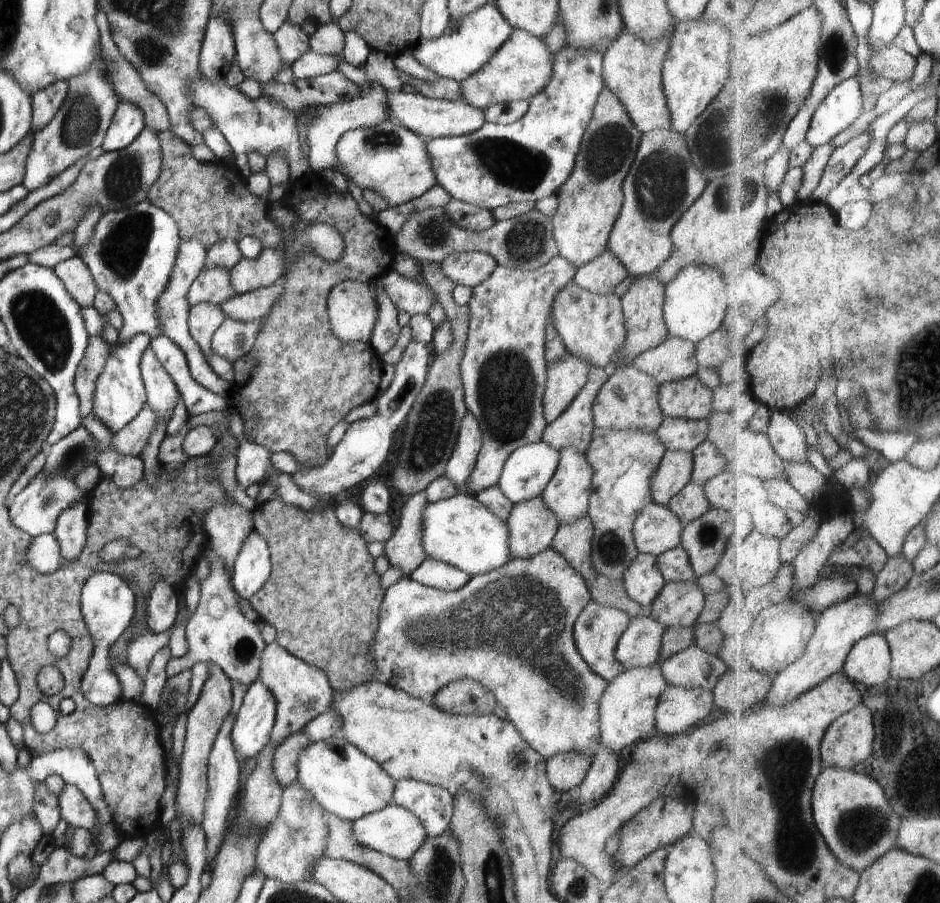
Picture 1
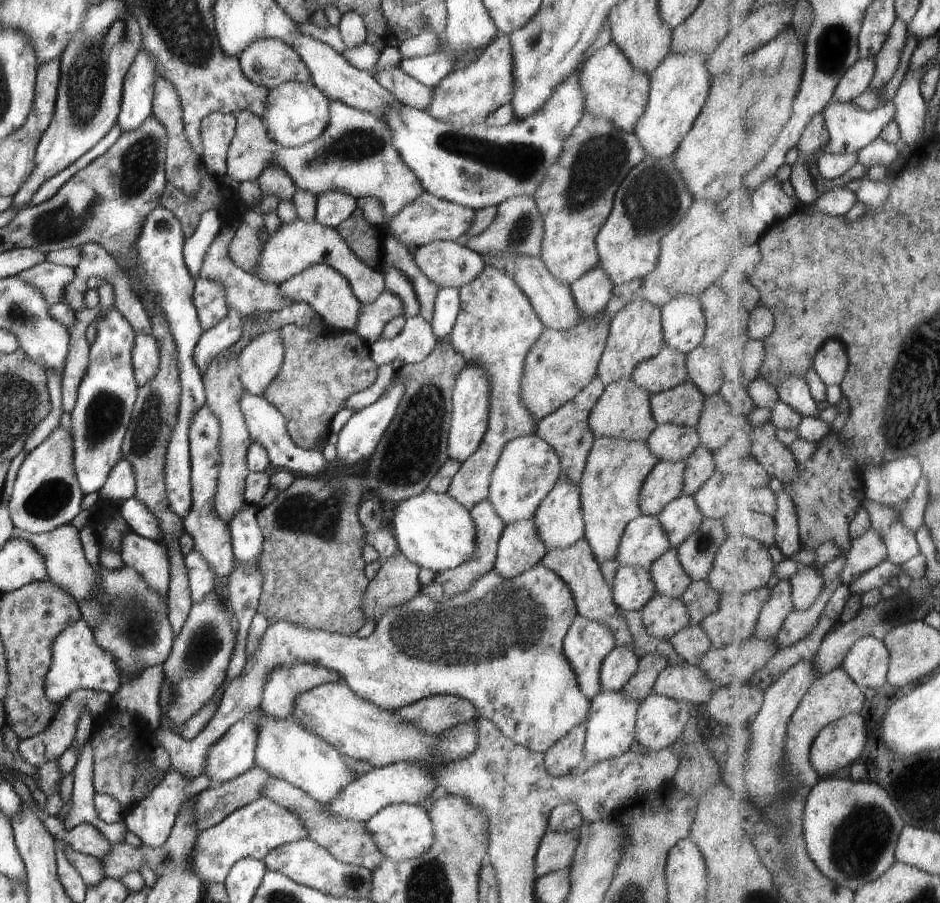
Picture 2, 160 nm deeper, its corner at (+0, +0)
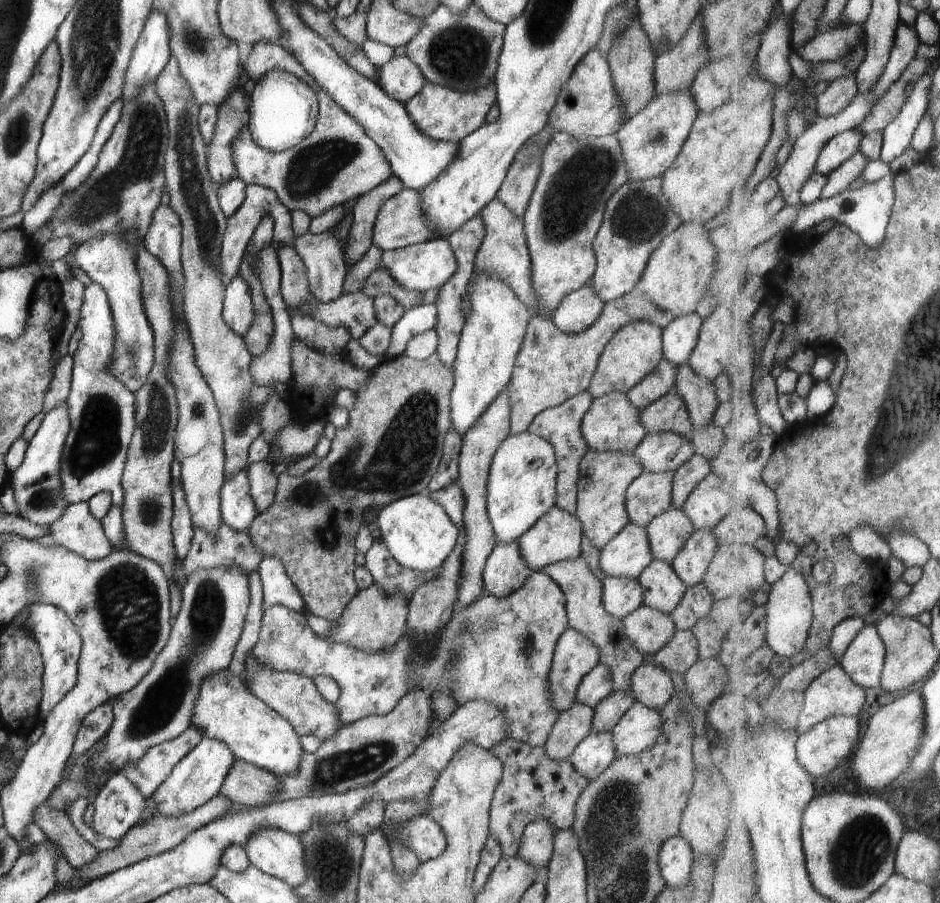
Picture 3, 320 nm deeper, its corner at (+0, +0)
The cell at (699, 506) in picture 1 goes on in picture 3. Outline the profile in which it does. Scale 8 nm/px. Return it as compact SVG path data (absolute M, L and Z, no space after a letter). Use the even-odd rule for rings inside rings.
M670 507L645 526L654 561L670 564L696 529L682 509Z

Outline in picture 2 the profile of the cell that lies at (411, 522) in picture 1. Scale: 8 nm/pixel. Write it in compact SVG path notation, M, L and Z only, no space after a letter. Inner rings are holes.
M398 548L396 555L382 562L359 602L365 622L377 625L387 610L405 605L420 593L422 586L417 577L420 569Z

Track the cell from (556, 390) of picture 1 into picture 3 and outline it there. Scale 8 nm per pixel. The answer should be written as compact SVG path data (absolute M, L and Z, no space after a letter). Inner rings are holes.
M698 221L680 225L672 234L666 235L650 254L646 268L642 271L633 289L622 298L605 304L600 318L593 326L577 335L567 335L548 319L533 315L516 357L515 367L507 386L511 404L510 435L526 432L534 417L543 410L558 406L574 395L583 393L590 384L598 359L610 339L623 326L634 321L650 321L661 330L675 318L694 313L698 303L714 289L714 284L723 276L732 276L732 269L716 256L716 250L709 237L708 227Z

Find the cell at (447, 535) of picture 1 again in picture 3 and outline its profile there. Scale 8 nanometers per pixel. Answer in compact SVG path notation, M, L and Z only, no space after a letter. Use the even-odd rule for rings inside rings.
M427 492L408 495L383 506L376 518L376 524L380 528L380 540L386 545L391 557L402 566L422 572L442 566L461 532Z

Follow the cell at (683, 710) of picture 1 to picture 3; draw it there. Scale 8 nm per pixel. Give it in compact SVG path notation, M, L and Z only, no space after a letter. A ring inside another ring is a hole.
M634 703L611 730L615 758L635 755L651 747L660 729L659 710Z

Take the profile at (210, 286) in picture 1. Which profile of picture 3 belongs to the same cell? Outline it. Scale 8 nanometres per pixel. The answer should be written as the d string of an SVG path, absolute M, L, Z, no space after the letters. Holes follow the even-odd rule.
M358 292L345 296L340 295L329 303L315 303L313 305L312 303L306 302L300 309L303 310L303 315L314 317L325 325L331 327L343 326L344 328L347 328L348 332L351 334L351 338L361 342L364 333L376 323L373 300L374 299L368 298L362 292Z

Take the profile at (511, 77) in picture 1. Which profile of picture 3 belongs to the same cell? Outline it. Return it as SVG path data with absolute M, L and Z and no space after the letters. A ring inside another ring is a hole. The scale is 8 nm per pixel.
M494 79L488 87L477 91L455 91L450 90L450 87L426 82L414 98L405 102L404 108L413 120L414 126L430 140L459 143L485 123L486 115L494 103L496 103Z

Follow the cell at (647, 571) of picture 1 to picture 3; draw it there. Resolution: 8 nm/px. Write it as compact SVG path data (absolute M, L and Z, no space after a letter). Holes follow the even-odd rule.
M608 577L603 581L602 602L606 612L622 620L643 604L642 587L637 579Z

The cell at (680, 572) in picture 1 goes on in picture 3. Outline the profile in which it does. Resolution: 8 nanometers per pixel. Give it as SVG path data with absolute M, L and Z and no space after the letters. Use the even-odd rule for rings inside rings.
M654 560L642 571L637 581L642 587L643 604L666 614L680 604L687 589L671 564Z

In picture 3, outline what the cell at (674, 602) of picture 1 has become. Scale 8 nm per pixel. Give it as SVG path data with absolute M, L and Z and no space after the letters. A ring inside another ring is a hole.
M640 605L622 620L623 636L644 657L653 655L674 636L674 621L669 614Z

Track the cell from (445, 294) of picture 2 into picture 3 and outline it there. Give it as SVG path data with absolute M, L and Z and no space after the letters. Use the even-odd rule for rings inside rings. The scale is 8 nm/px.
M435 304L418 305L403 314L403 317L391 328L391 341L384 355L386 359L399 357L405 352L412 337L436 326L437 306Z

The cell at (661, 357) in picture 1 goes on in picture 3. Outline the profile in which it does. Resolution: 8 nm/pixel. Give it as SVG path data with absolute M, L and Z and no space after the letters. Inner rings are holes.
M663 356L656 368L626 393L630 404L641 411L663 395L673 392L676 366L677 364Z

